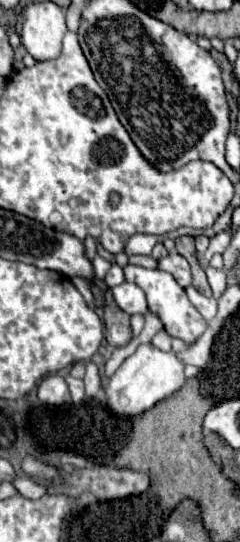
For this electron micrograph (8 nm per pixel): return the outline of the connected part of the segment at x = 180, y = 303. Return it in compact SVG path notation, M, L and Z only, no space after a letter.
M128 263L124 267L124 275L126 275L126 281L136 283L146 293L148 309L162 321L162 325L164 325L164 329L170 337L178 337L182 341L192 343L204 333L206 321L202 319L198 309L188 301L186 291L176 283L176 279L170 273L160 271L160 269L146 269L146 267L138 267L138 265Z

